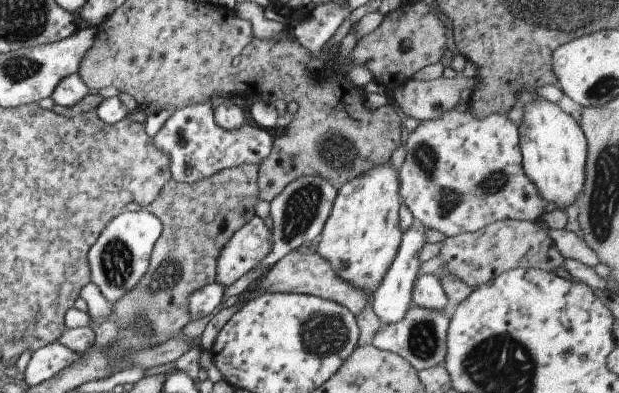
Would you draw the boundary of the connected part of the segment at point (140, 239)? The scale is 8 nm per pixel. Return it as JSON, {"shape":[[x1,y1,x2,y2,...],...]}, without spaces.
{"shape":[[144,209,136,212,121,212,112,218,100,232,98,239,89,249,90,281,98,287,108,304,120,299,143,276,149,257,162,233,160,220]]}

